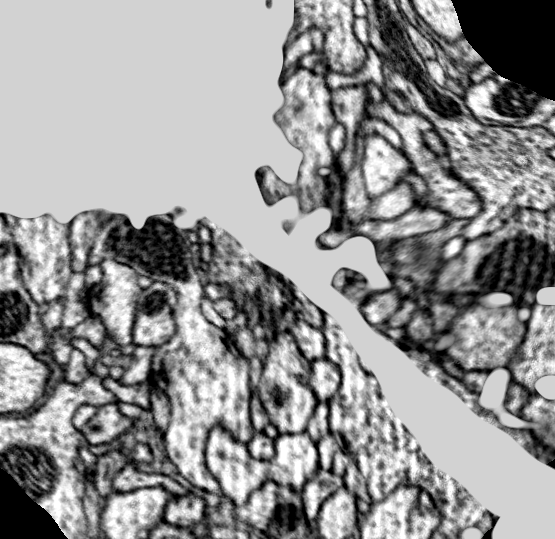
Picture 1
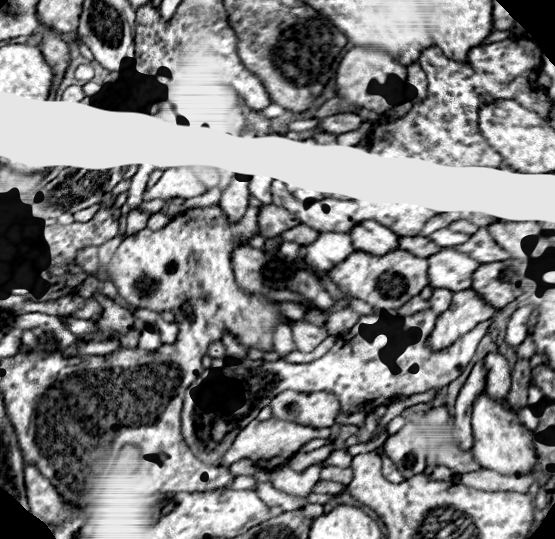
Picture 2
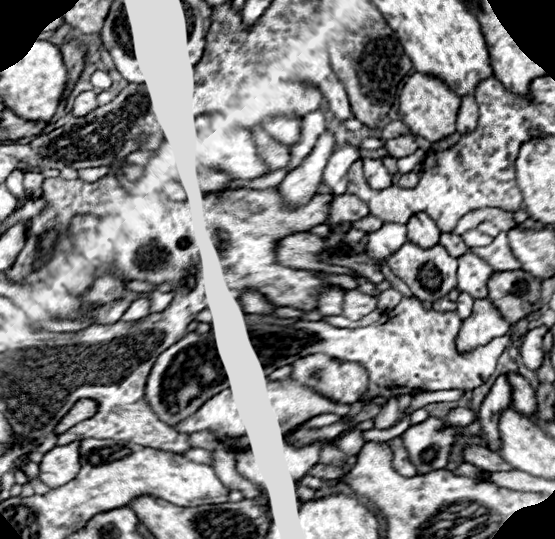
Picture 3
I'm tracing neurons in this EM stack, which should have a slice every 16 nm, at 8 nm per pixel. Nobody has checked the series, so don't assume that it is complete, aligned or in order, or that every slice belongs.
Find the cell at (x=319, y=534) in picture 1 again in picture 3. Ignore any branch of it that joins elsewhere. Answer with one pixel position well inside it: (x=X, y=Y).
(x=538, y=252)

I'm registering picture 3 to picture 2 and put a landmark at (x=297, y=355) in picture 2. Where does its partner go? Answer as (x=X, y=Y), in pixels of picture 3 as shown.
(x=342, y=321)

